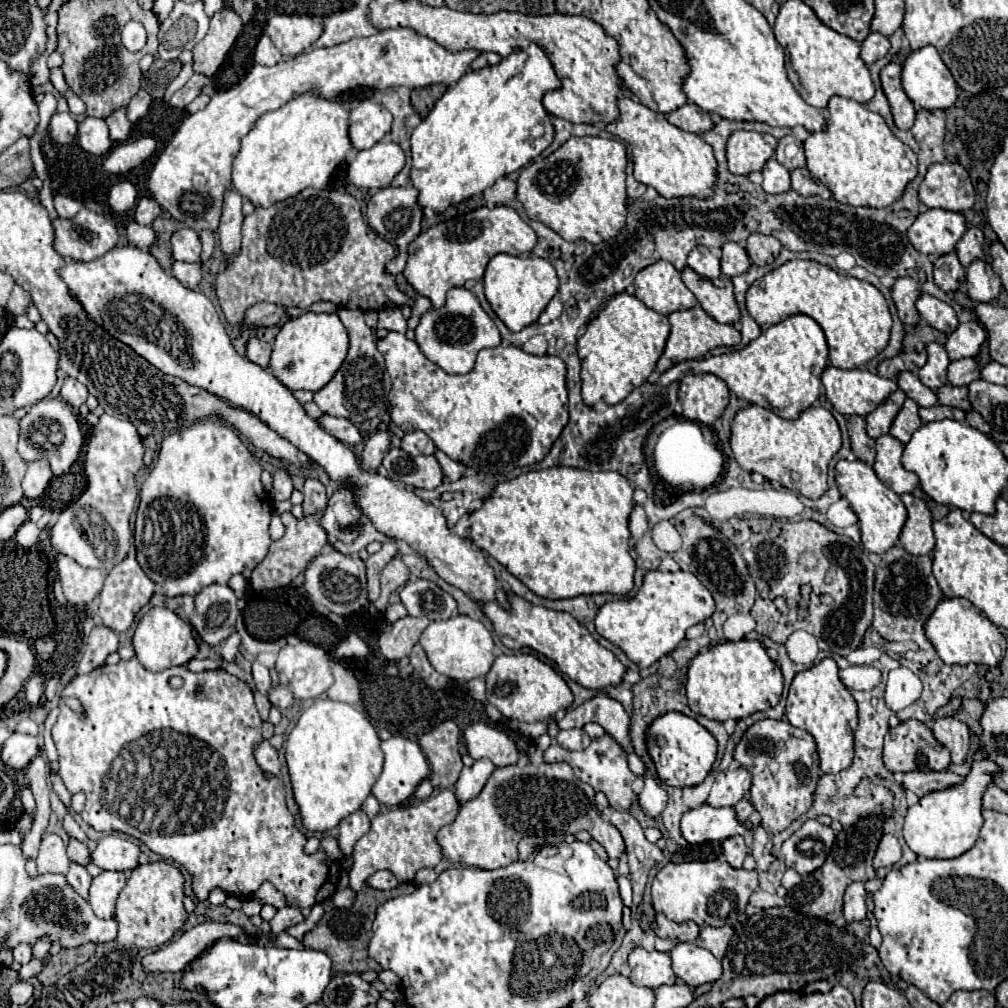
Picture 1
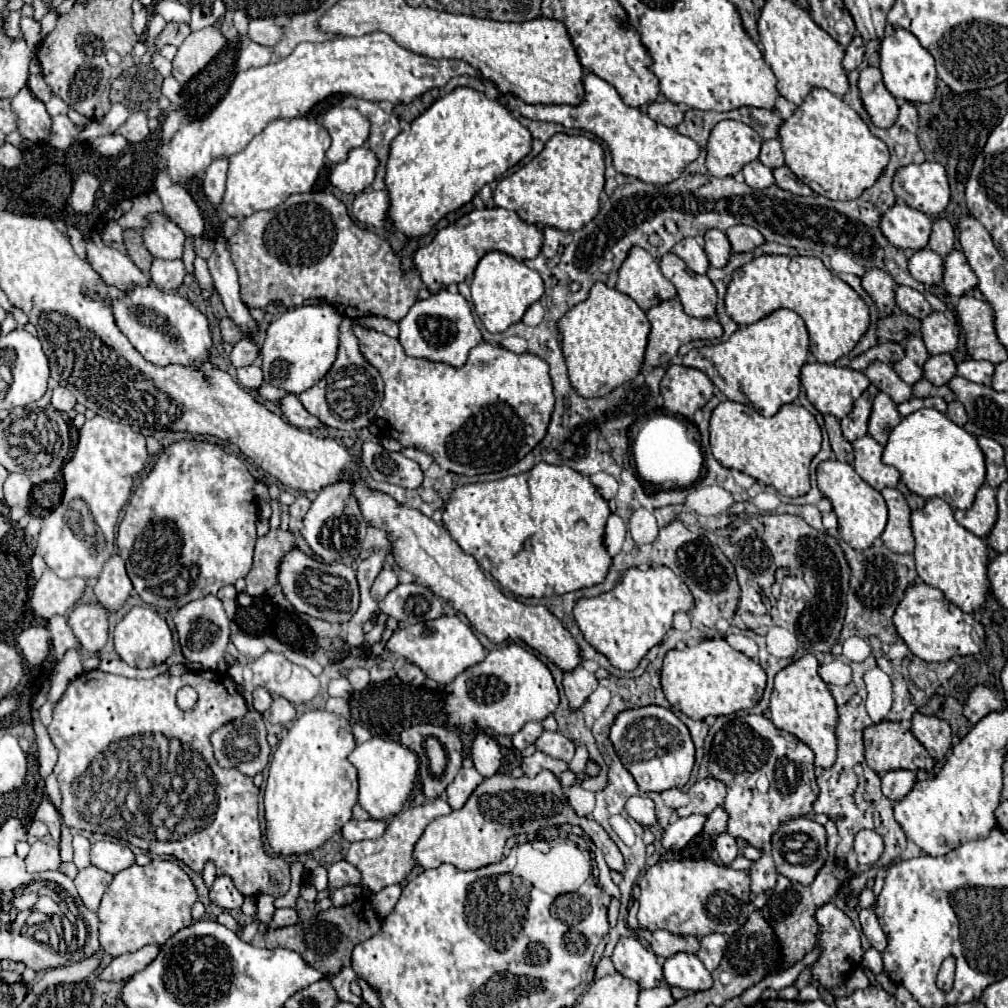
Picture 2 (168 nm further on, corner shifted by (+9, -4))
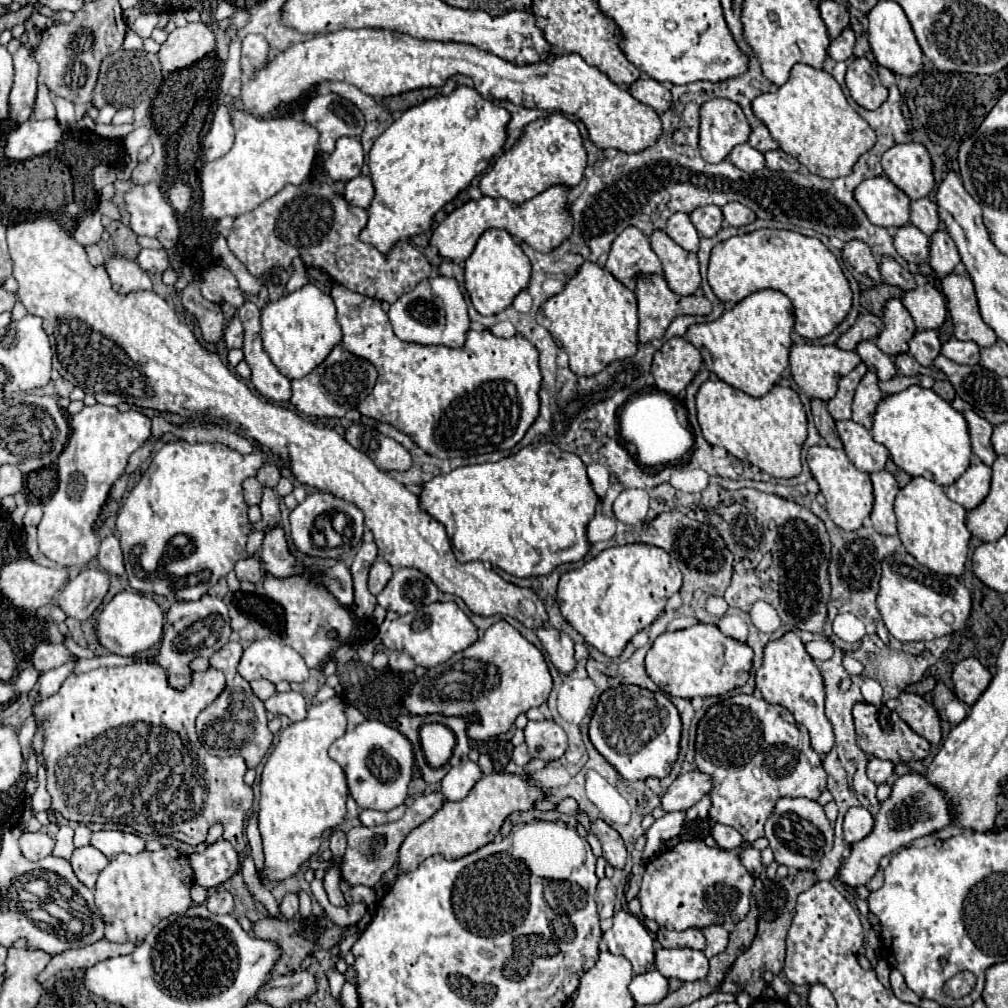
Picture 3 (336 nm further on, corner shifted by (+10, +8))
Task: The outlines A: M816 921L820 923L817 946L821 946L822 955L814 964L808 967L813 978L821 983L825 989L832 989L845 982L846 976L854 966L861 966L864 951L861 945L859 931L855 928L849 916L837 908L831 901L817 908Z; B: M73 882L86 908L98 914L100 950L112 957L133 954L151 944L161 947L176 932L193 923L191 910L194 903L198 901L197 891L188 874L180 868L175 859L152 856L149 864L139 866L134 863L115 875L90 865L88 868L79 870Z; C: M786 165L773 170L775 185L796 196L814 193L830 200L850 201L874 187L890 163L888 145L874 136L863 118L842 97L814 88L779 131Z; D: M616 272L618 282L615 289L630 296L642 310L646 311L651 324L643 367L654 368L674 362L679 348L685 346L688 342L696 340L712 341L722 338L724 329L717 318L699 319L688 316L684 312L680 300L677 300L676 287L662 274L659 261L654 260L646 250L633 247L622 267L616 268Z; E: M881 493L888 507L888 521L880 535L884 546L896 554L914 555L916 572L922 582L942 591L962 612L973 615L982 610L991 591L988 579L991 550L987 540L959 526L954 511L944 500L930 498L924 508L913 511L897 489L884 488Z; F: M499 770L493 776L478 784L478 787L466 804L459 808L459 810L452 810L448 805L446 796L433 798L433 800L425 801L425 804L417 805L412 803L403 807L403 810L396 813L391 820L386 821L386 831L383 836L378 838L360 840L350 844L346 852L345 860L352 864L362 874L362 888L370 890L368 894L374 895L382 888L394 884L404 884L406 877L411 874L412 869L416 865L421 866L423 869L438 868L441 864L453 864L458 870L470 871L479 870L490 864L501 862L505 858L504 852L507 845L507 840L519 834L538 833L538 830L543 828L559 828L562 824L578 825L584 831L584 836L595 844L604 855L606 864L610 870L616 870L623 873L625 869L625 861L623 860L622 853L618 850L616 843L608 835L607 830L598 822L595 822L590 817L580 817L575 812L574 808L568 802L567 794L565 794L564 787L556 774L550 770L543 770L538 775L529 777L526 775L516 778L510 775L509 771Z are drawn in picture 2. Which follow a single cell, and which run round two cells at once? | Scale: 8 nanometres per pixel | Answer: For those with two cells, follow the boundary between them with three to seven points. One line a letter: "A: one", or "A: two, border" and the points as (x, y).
A: one
B: two, border (113, 875), (111, 882), (101, 897), (97, 912)
C: two, border (787, 165), (796, 176), (815, 192)
D: two, border (676, 298), (673, 297), (661, 301), (646, 311)
E: two, border (913, 511), (910, 514), (911, 532), (915, 539), (913, 554)
F: two, border (452, 811), (436, 817), (419, 836), (412, 852), (417, 864)

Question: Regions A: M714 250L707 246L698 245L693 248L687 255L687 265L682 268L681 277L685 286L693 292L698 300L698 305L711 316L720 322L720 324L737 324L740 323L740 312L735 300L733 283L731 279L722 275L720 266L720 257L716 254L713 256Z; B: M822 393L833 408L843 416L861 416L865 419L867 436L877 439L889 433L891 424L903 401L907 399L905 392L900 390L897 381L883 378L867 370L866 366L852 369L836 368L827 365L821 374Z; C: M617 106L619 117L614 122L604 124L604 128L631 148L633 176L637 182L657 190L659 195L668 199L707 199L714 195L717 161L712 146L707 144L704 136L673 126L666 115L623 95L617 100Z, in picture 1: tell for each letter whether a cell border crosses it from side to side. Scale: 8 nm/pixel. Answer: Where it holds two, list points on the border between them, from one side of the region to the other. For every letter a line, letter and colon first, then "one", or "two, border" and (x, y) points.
A: two, border (687, 265), (709, 279), (722, 276)
B: two, border (897, 386), (872, 411), (863, 416)
C: one

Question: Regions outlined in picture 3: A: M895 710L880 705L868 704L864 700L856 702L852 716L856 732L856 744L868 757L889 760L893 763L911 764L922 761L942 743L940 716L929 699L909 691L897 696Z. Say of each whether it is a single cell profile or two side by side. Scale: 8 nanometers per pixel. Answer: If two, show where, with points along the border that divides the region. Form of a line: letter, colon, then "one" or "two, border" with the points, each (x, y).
A: two, border (895, 710), (916, 733), (921, 735), (934, 748)

